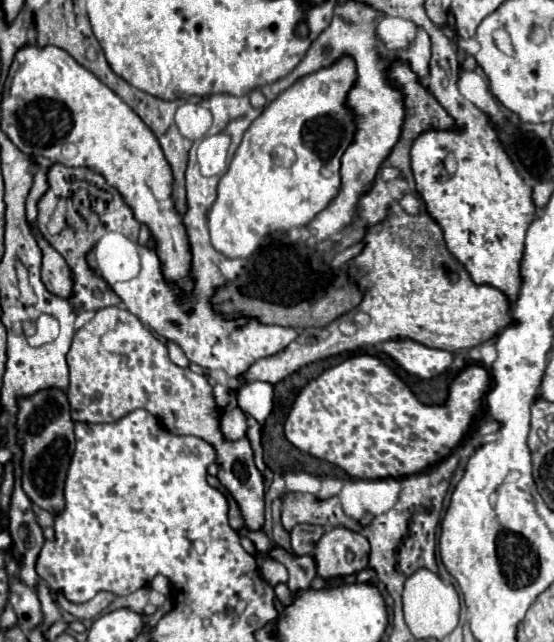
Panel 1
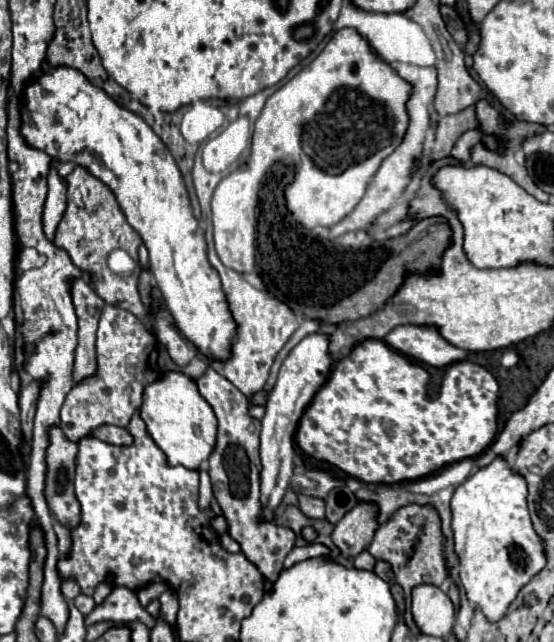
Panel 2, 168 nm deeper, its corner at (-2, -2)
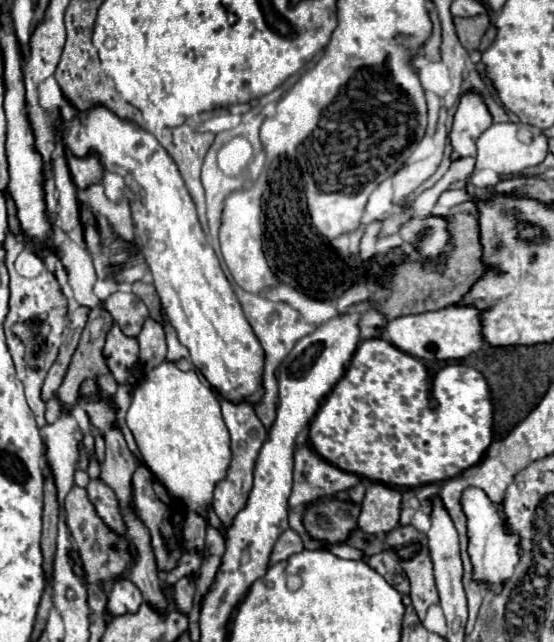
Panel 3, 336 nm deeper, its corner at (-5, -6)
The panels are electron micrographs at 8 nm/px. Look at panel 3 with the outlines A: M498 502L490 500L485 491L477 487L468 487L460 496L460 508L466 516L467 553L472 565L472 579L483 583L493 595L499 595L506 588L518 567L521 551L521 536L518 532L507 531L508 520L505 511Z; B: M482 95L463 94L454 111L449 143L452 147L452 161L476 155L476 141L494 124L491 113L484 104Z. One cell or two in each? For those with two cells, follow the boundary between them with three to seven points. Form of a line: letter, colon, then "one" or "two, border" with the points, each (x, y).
A: one
B: one

